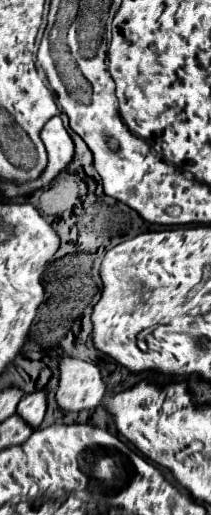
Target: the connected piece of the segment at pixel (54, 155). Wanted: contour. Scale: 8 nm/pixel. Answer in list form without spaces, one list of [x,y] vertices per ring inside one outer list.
[[[60,117],[50,119],[50,123],[46,123],[40,135],[48,151],[48,167],[46,167],[46,175],[34,181],[34,191],[48,187],[60,173],[64,173],[70,167],[74,159],[74,141],[64,129]]]

